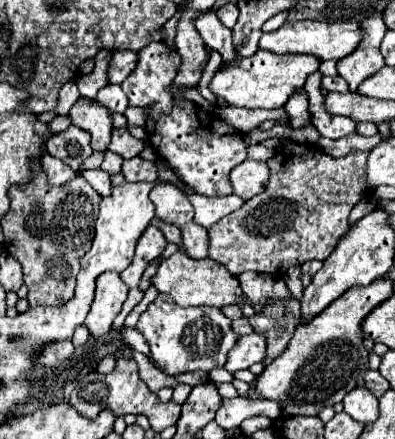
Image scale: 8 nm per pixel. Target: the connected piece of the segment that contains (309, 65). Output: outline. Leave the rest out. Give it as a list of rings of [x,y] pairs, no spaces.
[[[258,50],[254,56],[234,60],[230,64],[222,64],[220,70],[214,74],[210,82],[210,92],[218,98],[224,98],[230,106],[240,108],[280,108],[286,104],[288,96],[300,88],[308,74],[316,72],[320,66],[320,60],[316,56],[280,56],[268,50]]]

